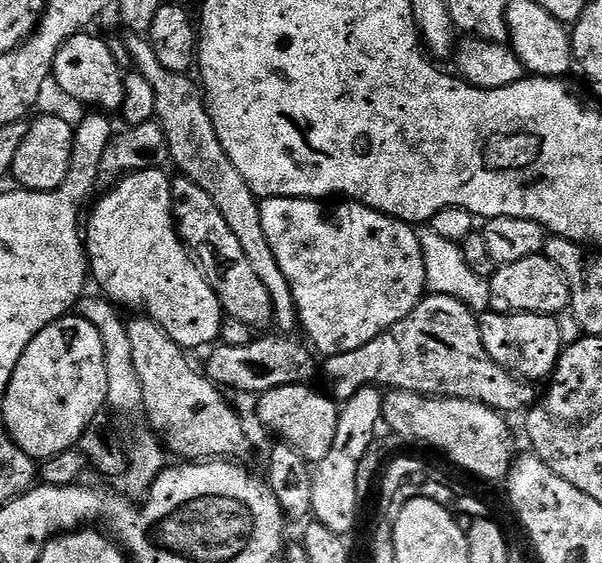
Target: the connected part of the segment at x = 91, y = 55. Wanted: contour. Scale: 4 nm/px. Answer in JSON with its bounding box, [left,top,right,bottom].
[52,33,125,113]

